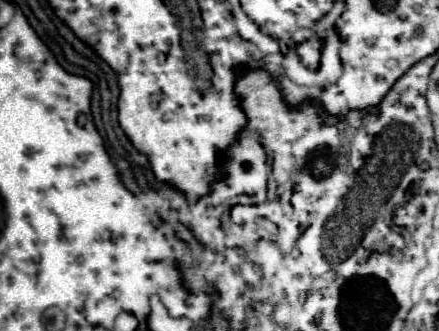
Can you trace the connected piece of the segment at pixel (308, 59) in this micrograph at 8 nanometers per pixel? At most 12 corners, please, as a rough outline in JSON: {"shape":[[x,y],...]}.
{"shape":[[313,36],[296,46],[302,63],[311,70],[320,66],[324,40]]}

